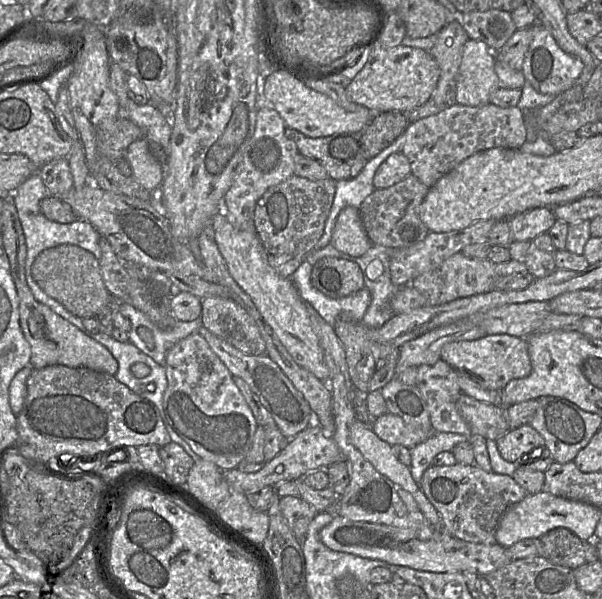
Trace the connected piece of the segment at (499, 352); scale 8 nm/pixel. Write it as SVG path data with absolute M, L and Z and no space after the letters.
M508 334L485 335L472 341L447 343L441 350L441 360L487 389L502 391L514 379L527 377L532 370L528 344L524 337Z

